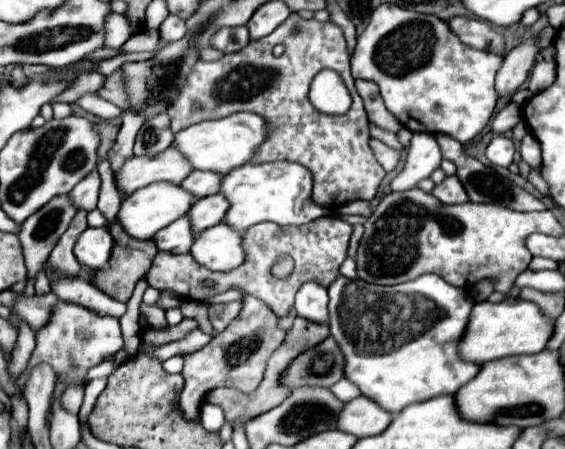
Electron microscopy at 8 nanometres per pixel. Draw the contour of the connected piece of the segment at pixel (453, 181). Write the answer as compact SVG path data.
M445 177L443 183L435 185L433 189L433 195L445 203L445 205L459 205L459 203L467 203L469 197L461 185L461 181L457 181L457 177Z

